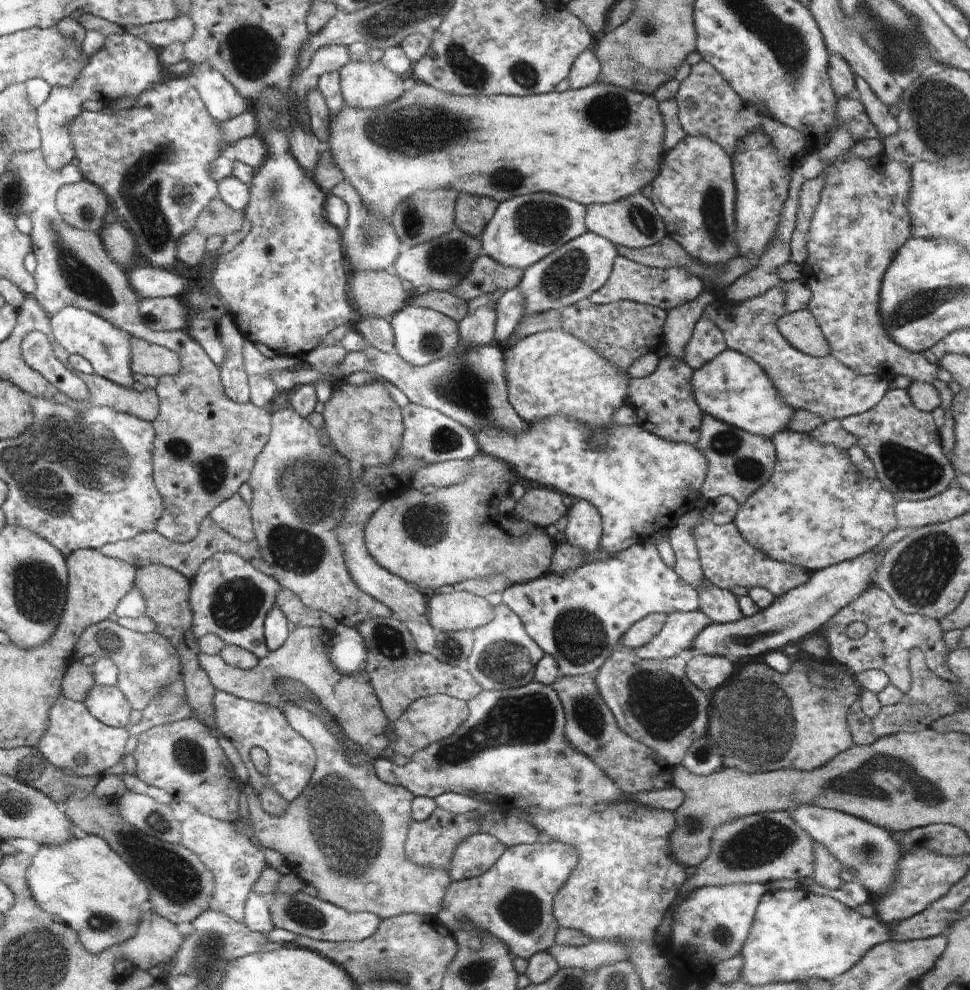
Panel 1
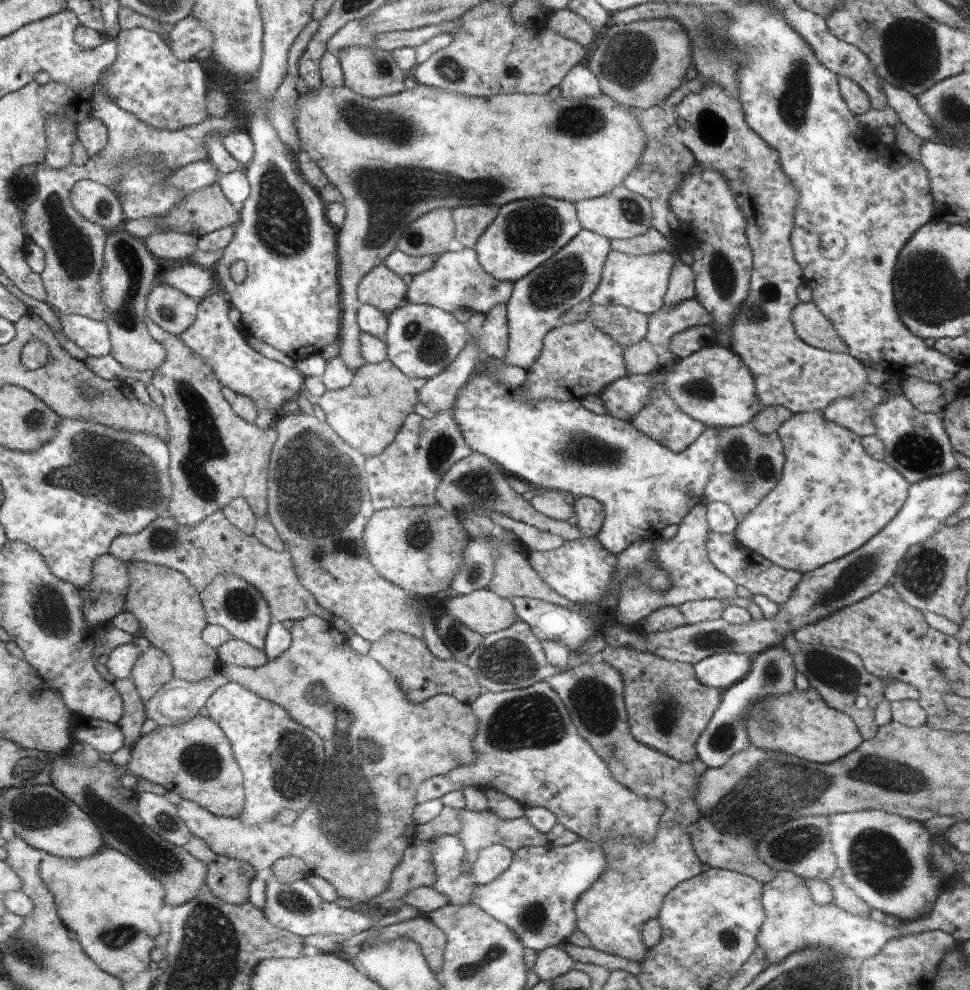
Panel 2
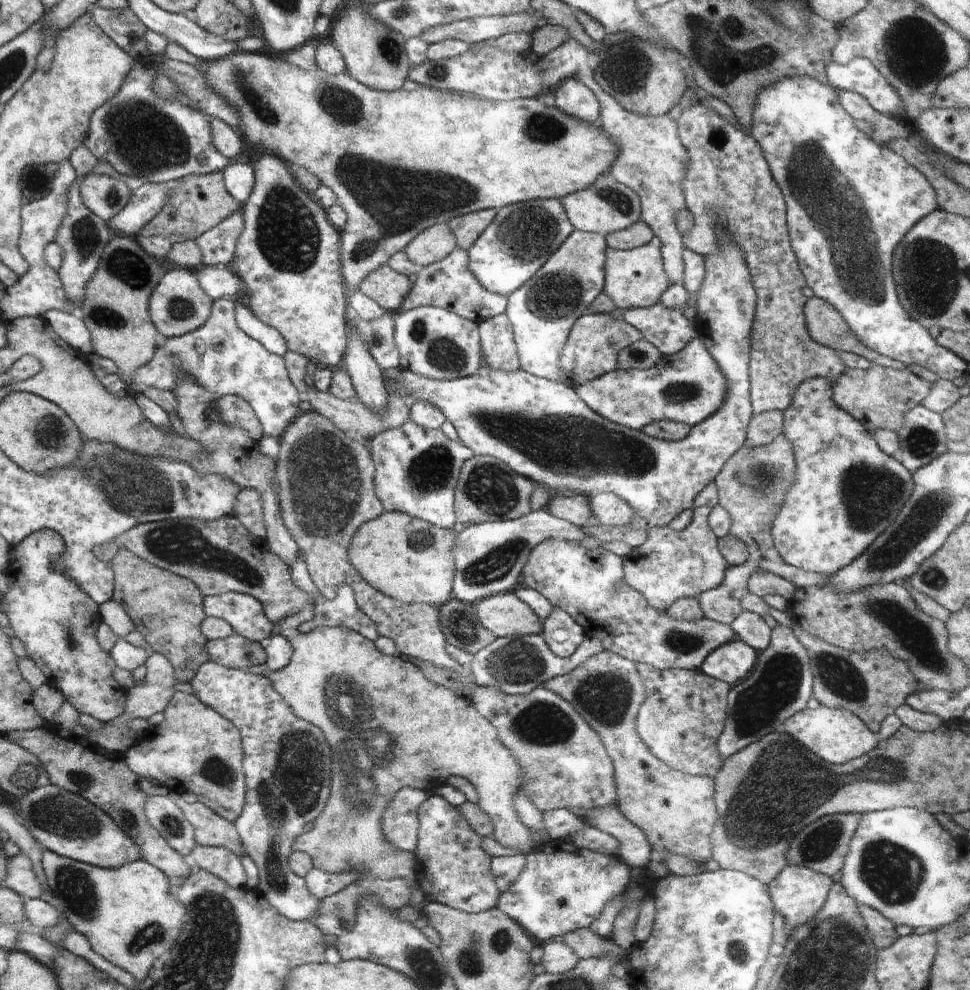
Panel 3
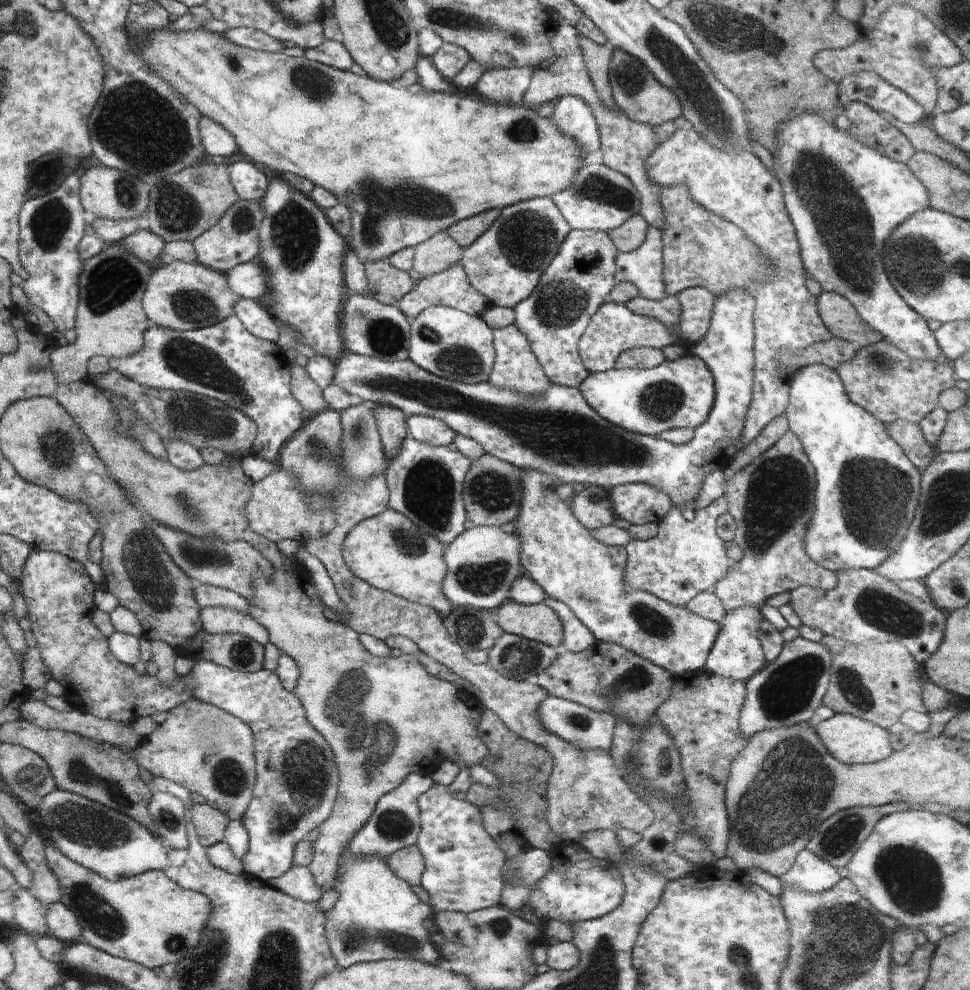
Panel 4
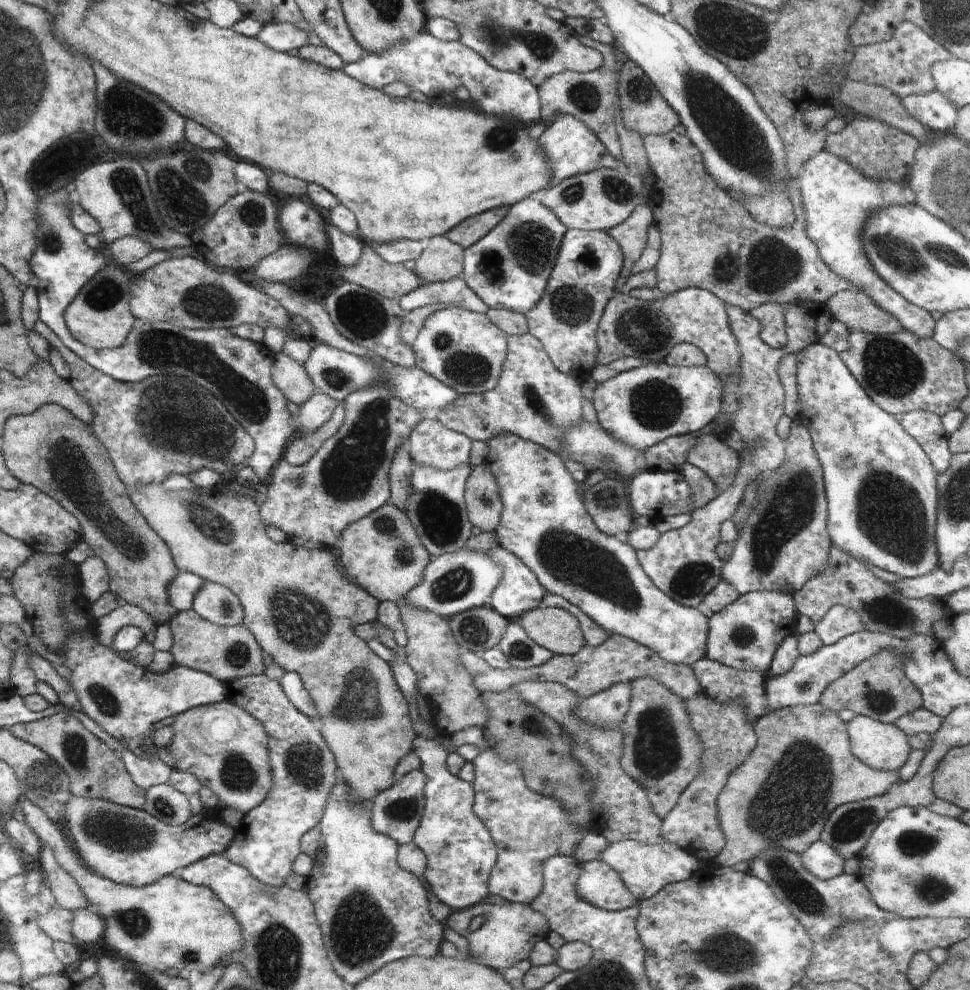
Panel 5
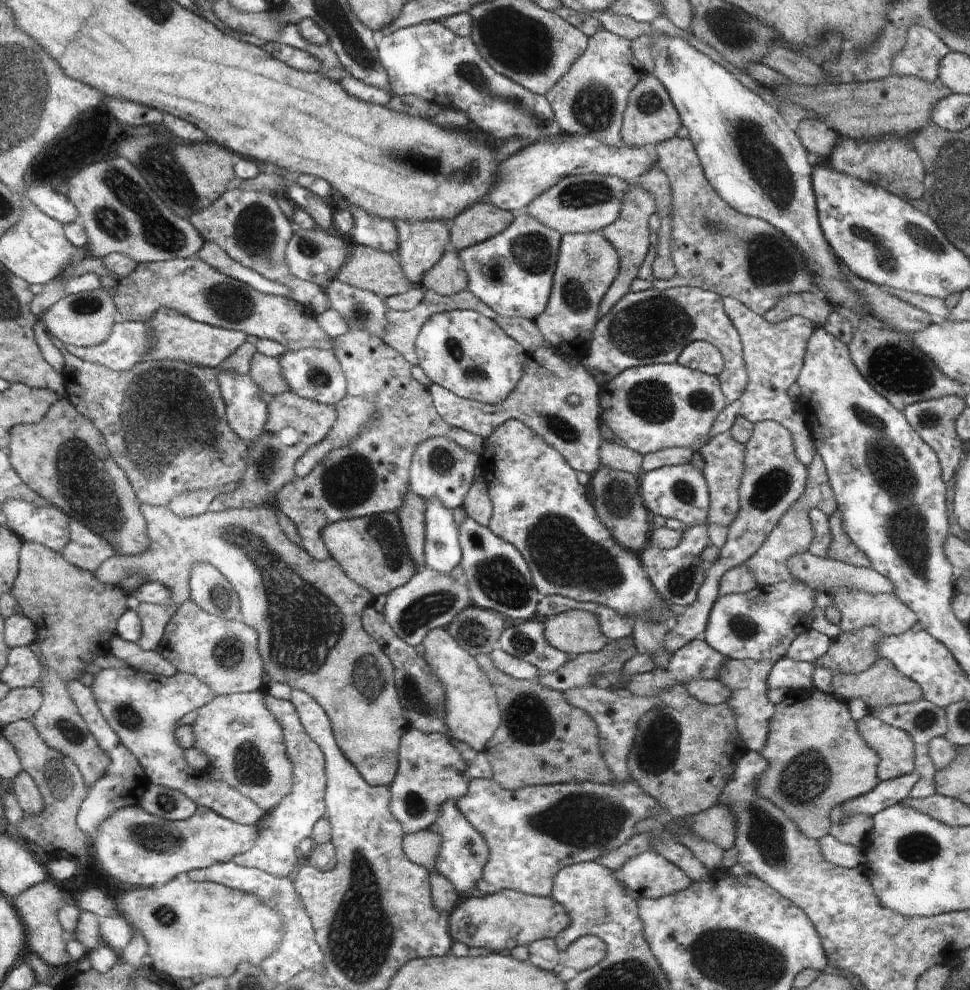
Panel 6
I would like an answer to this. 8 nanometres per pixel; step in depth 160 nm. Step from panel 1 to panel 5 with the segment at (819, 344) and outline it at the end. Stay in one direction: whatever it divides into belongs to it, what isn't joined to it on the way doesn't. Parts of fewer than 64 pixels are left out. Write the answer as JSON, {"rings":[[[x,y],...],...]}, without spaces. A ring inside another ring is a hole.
{"rings":[[[858,288],[837,292],[829,298],[826,306],[835,320],[843,322],[850,330],[858,329],[879,335],[903,330],[893,314],[881,309],[872,297]]]}

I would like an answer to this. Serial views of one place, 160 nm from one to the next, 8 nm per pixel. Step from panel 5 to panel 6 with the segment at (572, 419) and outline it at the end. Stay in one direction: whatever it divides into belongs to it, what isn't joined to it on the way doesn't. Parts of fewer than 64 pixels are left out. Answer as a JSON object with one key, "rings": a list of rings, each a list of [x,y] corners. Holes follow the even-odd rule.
{"rings":[[[542,346],[538,350],[525,352],[522,366],[522,378],[515,390],[512,390],[504,402],[498,404],[465,400],[442,386],[432,384],[429,391],[436,413],[448,426],[466,430],[482,439],[490,437],[504,422],[522,422],[552,446],[574,471],[586,472],[592,476],[600,468],[600,384],[581,363],[578,366],[568,364],[551,347]],[[572,393],[580,396],[578,404],[568,404],[568,396]]]}

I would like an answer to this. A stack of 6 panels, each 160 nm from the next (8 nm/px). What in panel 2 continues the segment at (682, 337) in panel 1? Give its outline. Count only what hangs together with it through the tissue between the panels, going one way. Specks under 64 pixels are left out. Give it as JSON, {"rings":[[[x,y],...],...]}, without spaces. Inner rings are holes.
{"rings":[[[676,261],[672,267],[668,288],[663,296],[665,309],[670,305],[678,305],[682,301],[695,298],[695,274],[684,261]]]}

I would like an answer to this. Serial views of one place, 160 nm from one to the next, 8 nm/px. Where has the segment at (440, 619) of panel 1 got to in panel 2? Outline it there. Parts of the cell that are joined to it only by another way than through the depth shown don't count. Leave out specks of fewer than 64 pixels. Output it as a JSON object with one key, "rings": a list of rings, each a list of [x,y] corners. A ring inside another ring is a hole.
{"rings":[[[490,589],[467,595],[448,594],[445,611],[465,627],[484,636],[507,629],[517,621],[517,612],[509,598],[499,597]]]}

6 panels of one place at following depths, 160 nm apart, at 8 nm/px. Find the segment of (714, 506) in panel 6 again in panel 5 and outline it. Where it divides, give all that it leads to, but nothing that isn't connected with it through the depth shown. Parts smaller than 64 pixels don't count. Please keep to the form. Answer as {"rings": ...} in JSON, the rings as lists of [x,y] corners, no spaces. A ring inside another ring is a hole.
{"rings":[[[708,433],[690,450],[688,463],[703,470],[721,495],[733,483],[740,468],[739,454],[716,436]]]}

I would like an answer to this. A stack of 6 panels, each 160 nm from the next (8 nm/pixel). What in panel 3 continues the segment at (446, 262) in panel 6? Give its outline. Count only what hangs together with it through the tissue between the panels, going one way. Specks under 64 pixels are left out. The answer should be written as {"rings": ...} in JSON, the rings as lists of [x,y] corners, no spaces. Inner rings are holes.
{"rings":[[[436,223],[419,233],[404,252],[419,269],[442,260],[456,247],[454,233],[447,223]]]}

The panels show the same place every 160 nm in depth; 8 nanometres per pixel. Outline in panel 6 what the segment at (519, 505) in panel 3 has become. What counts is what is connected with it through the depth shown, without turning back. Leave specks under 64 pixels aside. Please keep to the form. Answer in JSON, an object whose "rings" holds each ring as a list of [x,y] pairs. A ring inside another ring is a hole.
{"rings":[[[482,477],[472,482],[465,495],[461,508],[469,518],[480,526],[488,527],[493,514],[493,505],[489,496],[488,486]]]}

